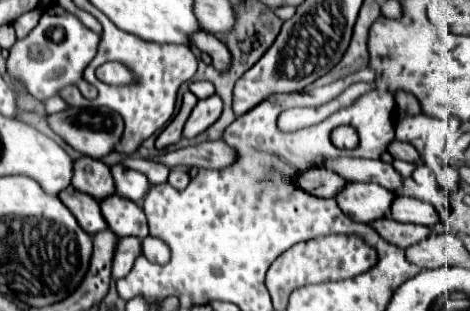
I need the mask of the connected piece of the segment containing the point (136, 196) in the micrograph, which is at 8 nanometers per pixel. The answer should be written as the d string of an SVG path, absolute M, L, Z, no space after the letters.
M123 164L111 166L111 176L115 180L115 192L123 198L129 198L133 202L139 202L145 198L149 190L149 180L145 174L137 170L129 170Z

